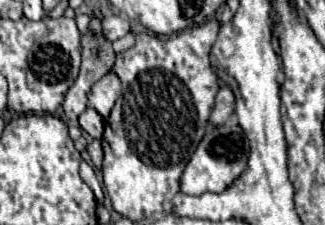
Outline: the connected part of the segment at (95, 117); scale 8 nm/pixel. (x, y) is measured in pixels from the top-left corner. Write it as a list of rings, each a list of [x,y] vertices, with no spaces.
[[[88,108],[86,112],[80,114],[78,118],[78,124],[80,128],[90,136],[90,138],[102,138],[102,132],[104,132],[104,120],[100,118],[100,114],[92,108]]]

